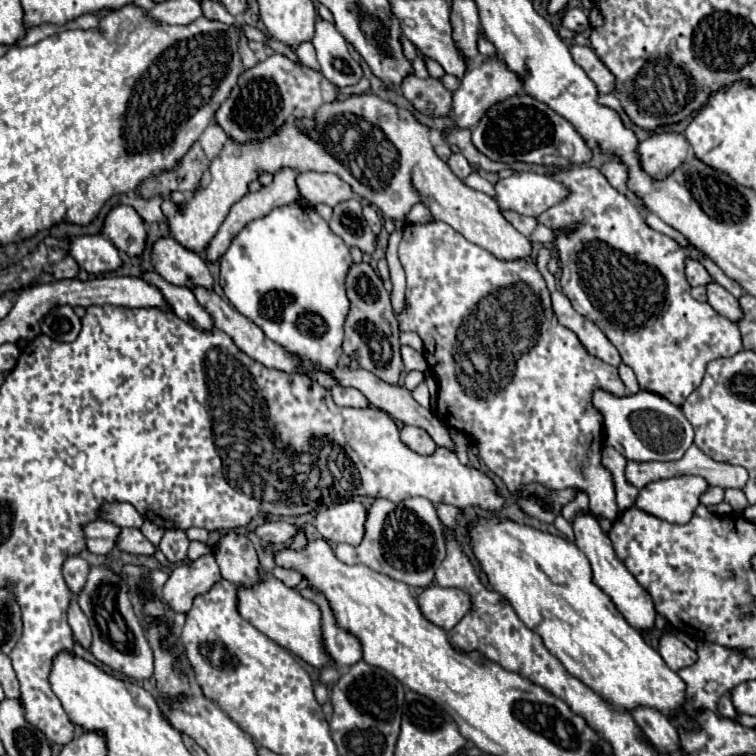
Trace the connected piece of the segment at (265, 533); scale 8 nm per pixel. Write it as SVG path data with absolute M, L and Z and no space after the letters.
M276 520L276 522L266 522L266 524L258 526L256 534L264 542L274 542L278 546L286 546L290 542L290 538L294 538L298 534L298 528L284 520Z

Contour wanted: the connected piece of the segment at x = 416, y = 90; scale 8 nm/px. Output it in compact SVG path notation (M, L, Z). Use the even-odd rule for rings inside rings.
M408 76L408 80L404 80L404 88L400 88L400 90L418 112L428 112L426 104L432 102L434 116L452 118L452 114L454 114L452 112L452 92L446 90L446 86L440 80L434 80L434 78L420 80L416 76Z

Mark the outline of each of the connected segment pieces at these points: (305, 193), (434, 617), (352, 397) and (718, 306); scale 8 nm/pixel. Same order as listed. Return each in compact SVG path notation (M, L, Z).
M302 172L296 178L296 186L300 190L300 196L310 206L316 206L316 204L336 206L354 196L354 192L348 188L348 184L332 174Z
M428 586L420 594L418 604L424 616L444 630L452 630L472 610L470 594L460 588Z
M334 386L332 390L332 398L338 406L352 406L352 408L368 408L370 402L366 400L366 396L356 390L356 388L344 388L344 386Z
M716 282L708 284L706 290L708 290L708 304L710 304L720 316L728 318L728 320L734 322L734 324L742 320L742 308L740 308L738 300L736 300L730 292L726 292L726 290L724 290L722 286L718 286Z

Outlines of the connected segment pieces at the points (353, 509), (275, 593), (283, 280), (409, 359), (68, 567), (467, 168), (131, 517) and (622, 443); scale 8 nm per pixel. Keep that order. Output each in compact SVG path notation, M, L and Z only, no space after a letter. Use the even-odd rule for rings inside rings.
M354 496L344 502L336 504L328 510L318 512L316 516L316 528L324 536L324 540L340 544L346 542L350 546L358 546L364 538L364 524L368 516L366 503L372 499L364 496Z
M264 576L256 588L238 588L238 612L262 634L278 642L282 648L290 650L294 656L302 658L314 668L326 668L332 664L330 654L324 648L322 640L322 614L320 608L300 596L300 592L286 588L280 580Z
M286 204L274 208L264 218L252 220L230 244L220 258L220 286L228 302L244 316L248 316L270 340L284 344L288 352L308 356L322 368L334 368L342 356L344 322L350 310L346 296L346 274L352 266L348 246L328 228L326 220L310 206Z
M408 346L402 348L402 362L404 362L404 370L406 372L410 372L410 370L426 372L428 370L428 364L426 364L424 356L420 352L416 352L414 348L408 348Z
M68 556L64 566L62 566L62 574L64 574L64 580L68 584L68 588L78 596L80 590L84 588L86 584L86 576L90 572L90 566L84 558L80 556Z
M452 154L450 160L448 160L448 166L450 166L450 170L452 170L458 178L462 178L462 180L474 172L472 166L468 164L468 160L466 160L462 154Z
M116 502L116 504L108 504L108 508L104 508L104 516L100 516L102 520L112 520L114 524L120 526L136 526L142 528L144 518L142 514L128 502Z
M596 390L592 398L594 406L604 416L606 444L614 446L622 456L634 462L668 462L680 460L694 444L694 428L684 416L682 408L652 392L638 392L634 396L612 396L604 390Z

